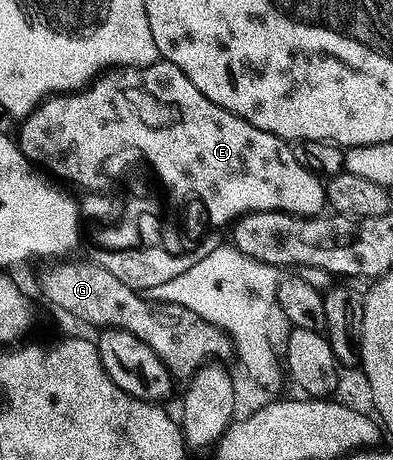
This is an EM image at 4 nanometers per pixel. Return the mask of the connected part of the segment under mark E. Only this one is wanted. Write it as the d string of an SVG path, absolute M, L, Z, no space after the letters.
M157 62L151 64L149 68L109 70L99 78L93 80L87 88L82 88L78 92L48 97L44 103L38 105L19 125L18 143L22 154L27 160L31 160L37 166L44 163L53 172L53 174L51 173L53 177L61 176L62 179L69 180L70 183L77 184L80 188L85 188L88 194L111 193L111 188L115 186L116 180L122 179L127 174L128 167L135 162L136 155L141 152L144 155L145 162L156 171L157 178L164 183L165 190L163 189L163 191L166 193L167 199L173 205L176 203L181 204L184 208L188 208L188 224L192 227L189 229L193 233L203 233L205 229L222 230L218 228L224 227L227 229L229 226L235 225L241 216L252 216L256 212L285 212L291 216L306 216L311 218L325 215L328 208L328 194L325 181L319 176L310 174L310 170L305 170L296 161L292 153L292 144L289 141L279 140L274 134L266 134L266 130L258 130L254 126L250 126L250 122L246 122L242 118L238 118L234 114L222 110L214 102L210 102L210 98L206 98L202 94L202 90L198 90L198 86L194 86L194 82L190 82L190 78L186 78L186 74L182 74L182 70L178 70L178 66L167 62Z

